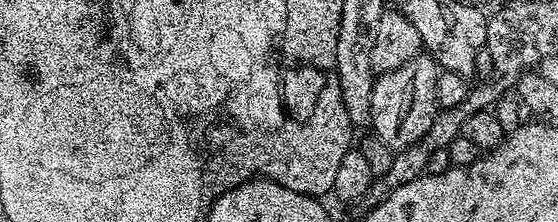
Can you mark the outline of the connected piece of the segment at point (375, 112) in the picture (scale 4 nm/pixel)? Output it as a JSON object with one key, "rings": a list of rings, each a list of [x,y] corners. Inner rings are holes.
{"rings":[[[421,52],[406,64],[377,77],[372,93],[370,126],[394,152],[405,150],[410,144],[422,140],[422,136],[430,130],[430,124],[434,124],[438,113],[436,93],[440,72],[440,65],[432,55]]]}

